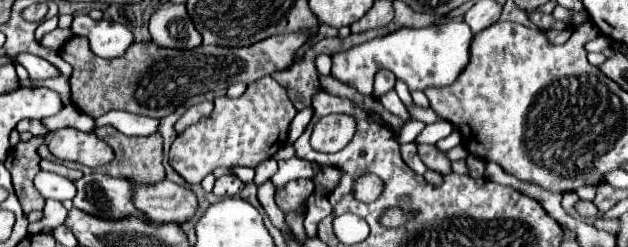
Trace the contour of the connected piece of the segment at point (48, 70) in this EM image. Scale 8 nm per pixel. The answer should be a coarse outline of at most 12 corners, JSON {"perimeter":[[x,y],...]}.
{"perimeter":[[20,53],[30,79],[58,77],[58,69],[32,53]]}

